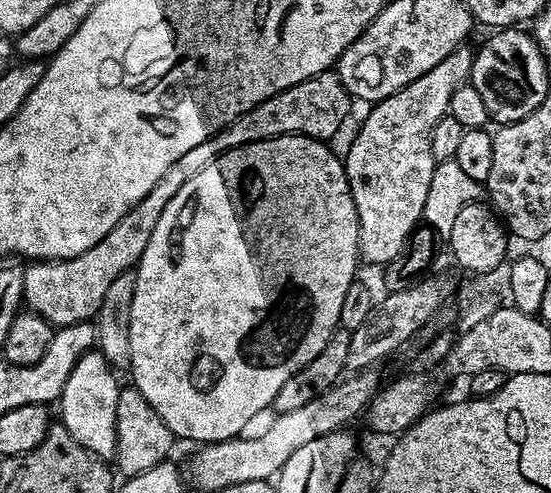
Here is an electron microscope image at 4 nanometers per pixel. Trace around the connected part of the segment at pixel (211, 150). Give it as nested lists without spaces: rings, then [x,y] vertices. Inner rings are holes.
[[[330,68],[243,112],[218,134],[203,140],[203,144],[195,144],[195,148],[190,148],[183,156],[179,156],[179,160],[175,160],[175,164],[171,164],[171,168],[167,168],[167,172],[163,172],[163,176],[155,180],[155,188],[151,188],[151,192],[147,192],[147,196],[143,196],[143,200],[139,200],[139,204],[135,204],[131,212],[127,212],[127,216],[123,216],[123,220],[119,220],[119,224],[115,224],[115,228],[111,228],[111,232],[107,232],[107,236],[103,236],[103,240],[95,244],[95,248],[87,248],[87,252],[79,256],[61,258],[58,262],[37,260],[26,265],[29,267],[24,267],[23,270],[24,305],[32,313],[46,318],[54,328],[74,326],[96,319],[107,288],[111,288],[112,282],[123,276],[123,272],[134,269],[140,262],[147,243],[151,240],[151,232],[155,232],[155,224],[159,224],[159,216],[163,216],[163,208],[167,208],[171,196],[175,196],[175,192],[179,192],[179,188],[183,188],[183,184],[187,184],[191,176],[203,172],[203,168],[207,168],[211,160],[228,150],[252,142],[262,142],[284,134],[305,134],[309,138],[330,140],[329,138],[336,136],[337,129],[348,116],[349,102],[351,103],[351,95],[343,86],[343,80],[337,75],[336,69]]]

